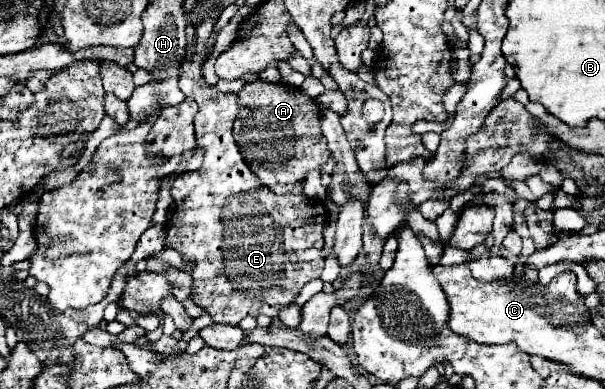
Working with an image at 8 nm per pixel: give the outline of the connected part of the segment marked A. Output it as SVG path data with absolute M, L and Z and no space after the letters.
M245 83L237 93L239 115L233 125L237 147L249 169L273 193L289 193L303 181L309 171L321 171L323 163L331 157L321 131L317 103L301 89L285 83Z

